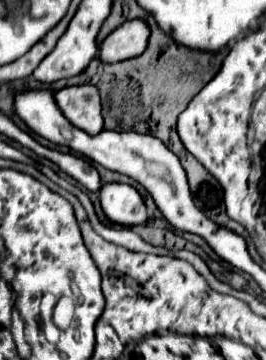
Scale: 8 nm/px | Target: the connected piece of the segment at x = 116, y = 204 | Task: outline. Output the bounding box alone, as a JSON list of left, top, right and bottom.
[100,184,148,226]

